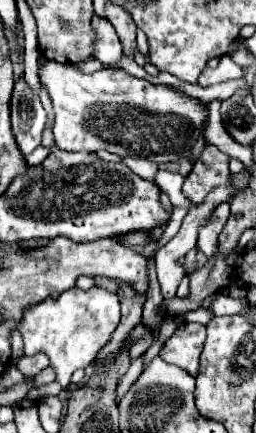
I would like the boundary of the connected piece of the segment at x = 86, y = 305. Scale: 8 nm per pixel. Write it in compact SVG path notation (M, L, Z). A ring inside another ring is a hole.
M70 288L58 298L46 298L38 304L24 308L22 320L18 322L18 332L24 340L24 356L34 356L38 352L50 358L50 366L56 370L58 384L66 388L70 376L78 368L86 368L98 356L98 352L110 342L116 326L120 324L120 300L114 292L104 288Z

